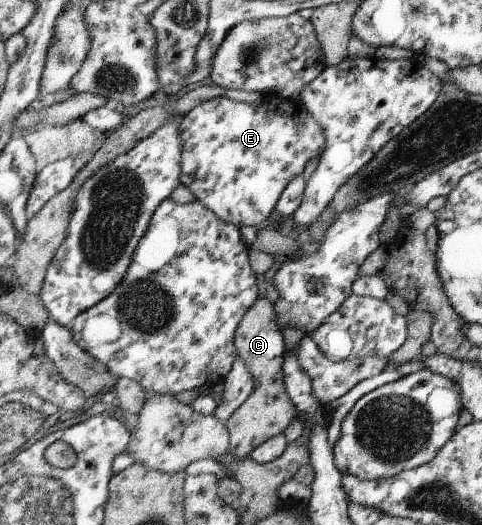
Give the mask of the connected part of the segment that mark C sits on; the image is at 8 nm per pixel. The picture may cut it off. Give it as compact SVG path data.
M259 298L242 319L236 336L238 357L243 360L251 372L254 388L251 395L236 409L228 419L226 426L230 433L229 453L237 460L247 460L256 447L275 436L284 435L285 429L298 418L298 410L290 400L285 386L283 363L285 342L283 332L278 326L278 317L274 304L265 298Z

